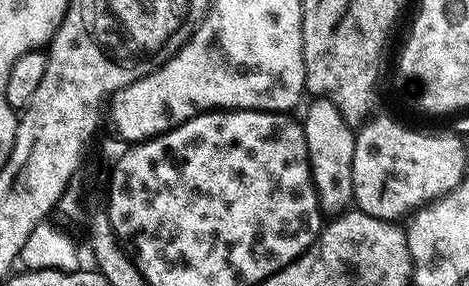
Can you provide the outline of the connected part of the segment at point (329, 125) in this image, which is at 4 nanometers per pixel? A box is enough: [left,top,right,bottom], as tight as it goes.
[302,98,356,214]

